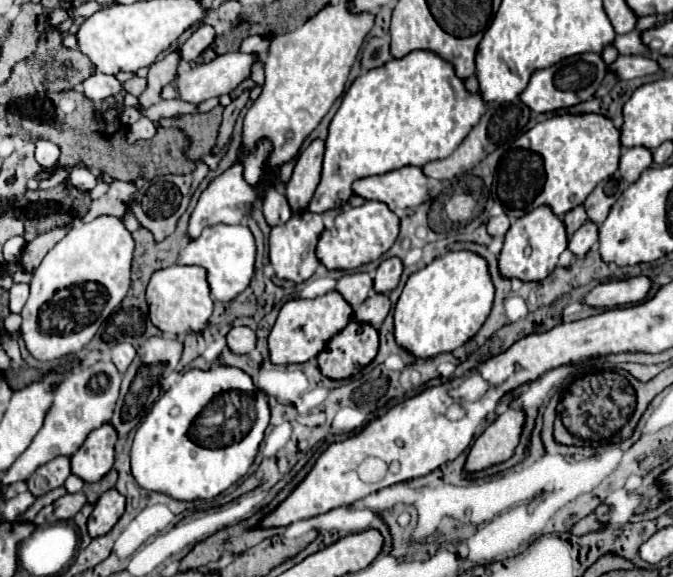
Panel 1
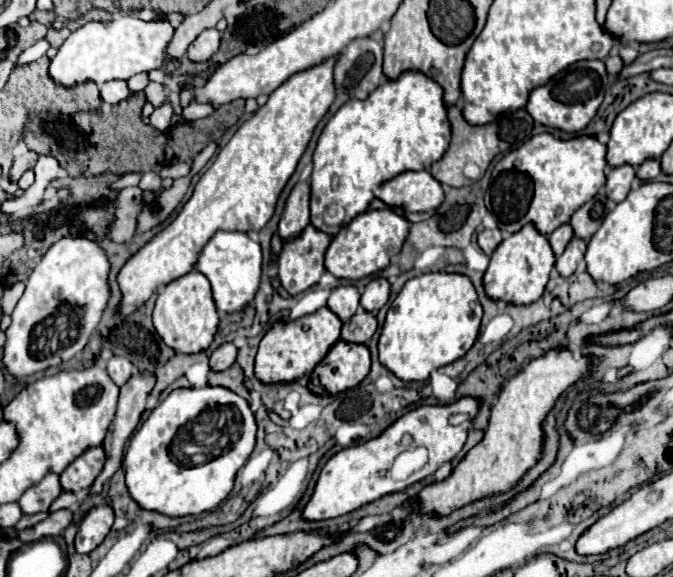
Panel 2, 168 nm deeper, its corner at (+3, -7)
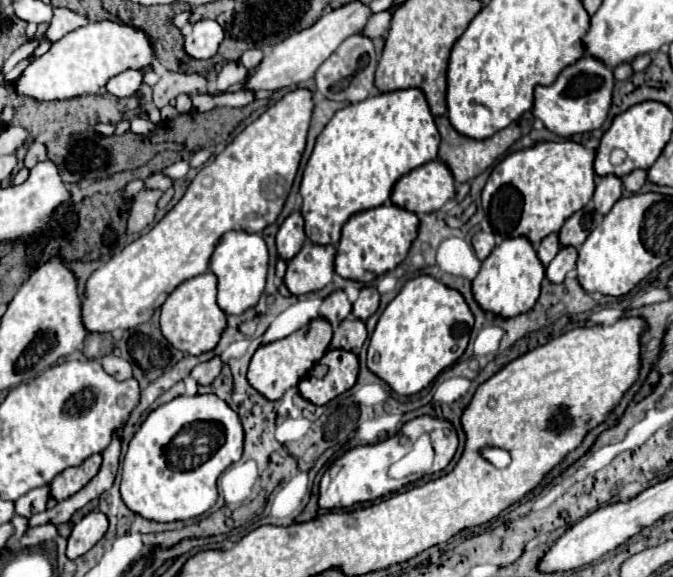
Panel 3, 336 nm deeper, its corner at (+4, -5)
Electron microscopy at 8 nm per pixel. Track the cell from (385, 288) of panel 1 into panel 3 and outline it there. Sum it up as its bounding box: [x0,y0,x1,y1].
[353,287,379,319]

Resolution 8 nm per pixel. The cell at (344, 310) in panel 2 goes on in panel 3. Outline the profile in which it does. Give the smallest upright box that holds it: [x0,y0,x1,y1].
[319,291,353,327]

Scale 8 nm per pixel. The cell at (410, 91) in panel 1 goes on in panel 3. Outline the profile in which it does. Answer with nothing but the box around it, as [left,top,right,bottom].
[301,89,439,245]

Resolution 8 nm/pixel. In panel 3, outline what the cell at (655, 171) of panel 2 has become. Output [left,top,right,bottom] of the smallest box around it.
[623,169,647,193]

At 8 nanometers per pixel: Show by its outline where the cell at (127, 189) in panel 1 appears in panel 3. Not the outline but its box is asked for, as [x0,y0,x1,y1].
[127,189,163,233]

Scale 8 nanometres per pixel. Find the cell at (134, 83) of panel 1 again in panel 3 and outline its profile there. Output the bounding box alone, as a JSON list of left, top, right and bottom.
[153,71,207,109]

